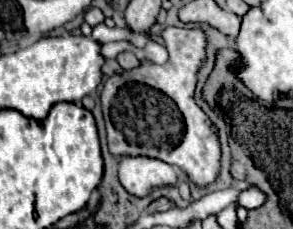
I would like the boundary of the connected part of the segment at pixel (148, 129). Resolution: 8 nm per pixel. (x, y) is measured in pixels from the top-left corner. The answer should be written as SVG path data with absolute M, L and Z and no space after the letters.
M169 26L163 30L163 40L169 50L169 60L163 66L157 66L153 62L143 62L135 70L127 70L111 76L103 86L101 106L103 106L105 126L107 126L109 152L117 158L147 156L147 158L163 160L167 164L179 166L187 174L189 182L193 182L197 188L205 188L217 180L221 170L221 142L217 136L217 128L195 102L197 72L199 68L205 66L205 58L207 58L205 52L207 36L201 28Z

